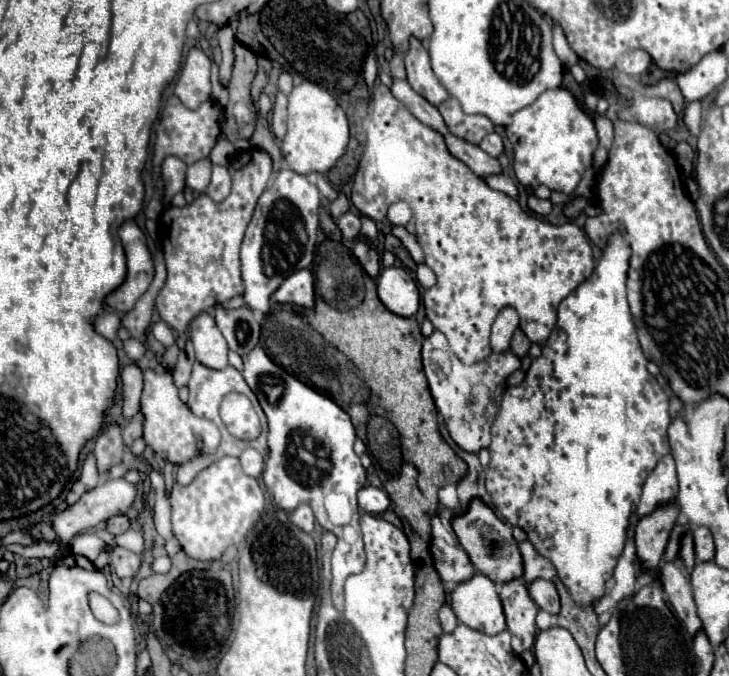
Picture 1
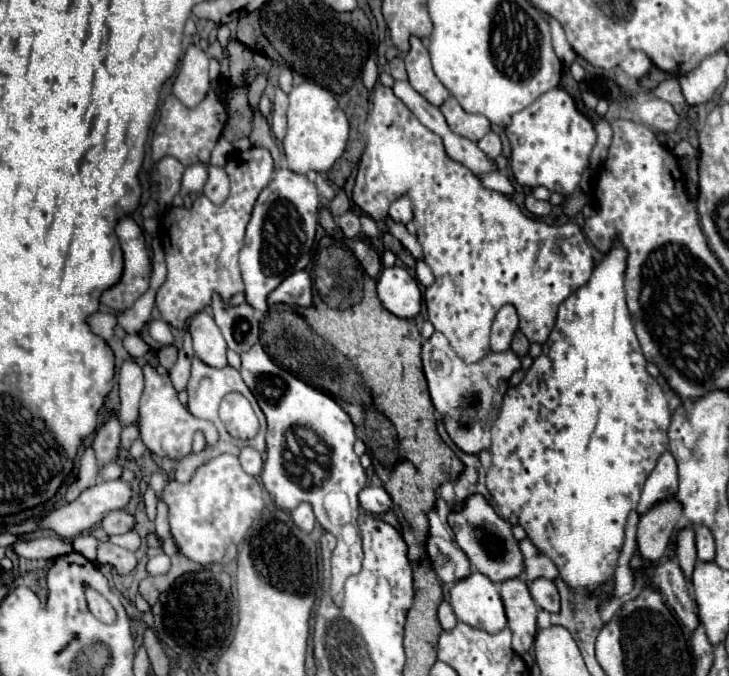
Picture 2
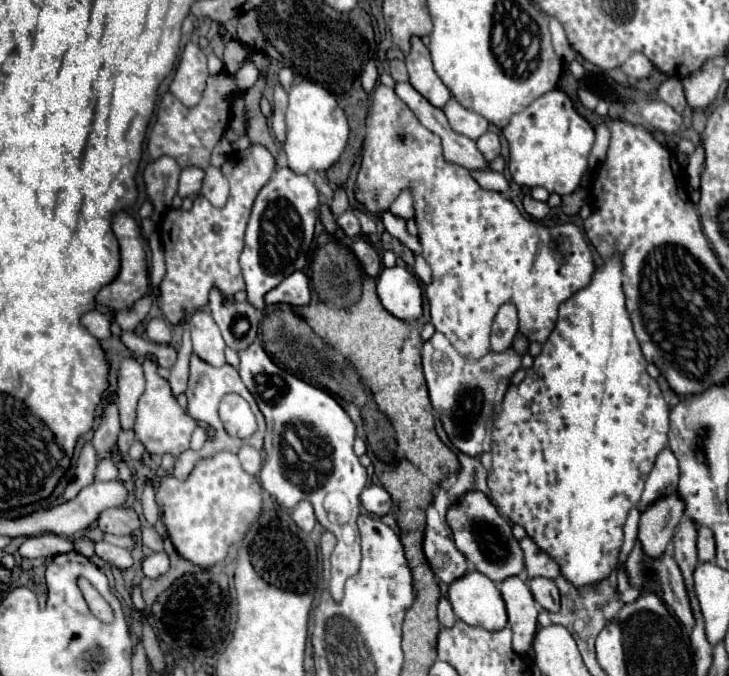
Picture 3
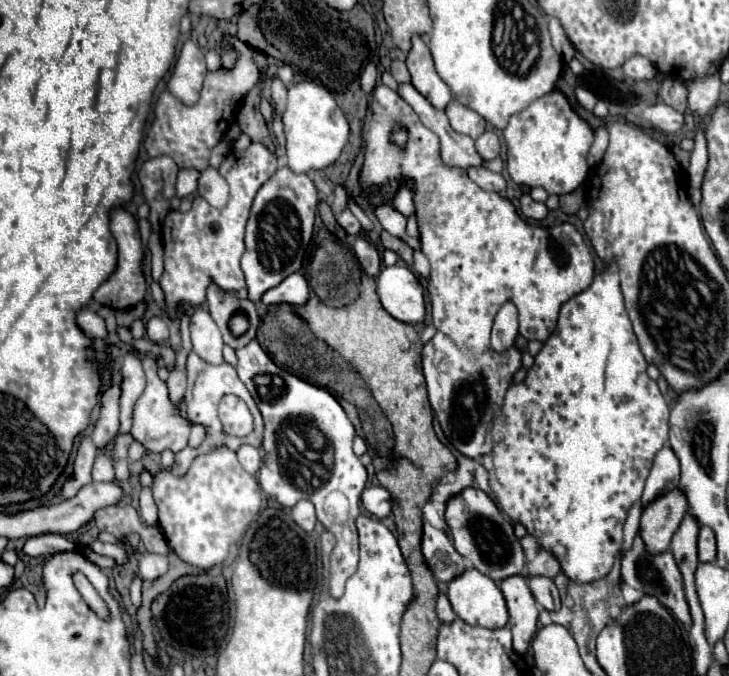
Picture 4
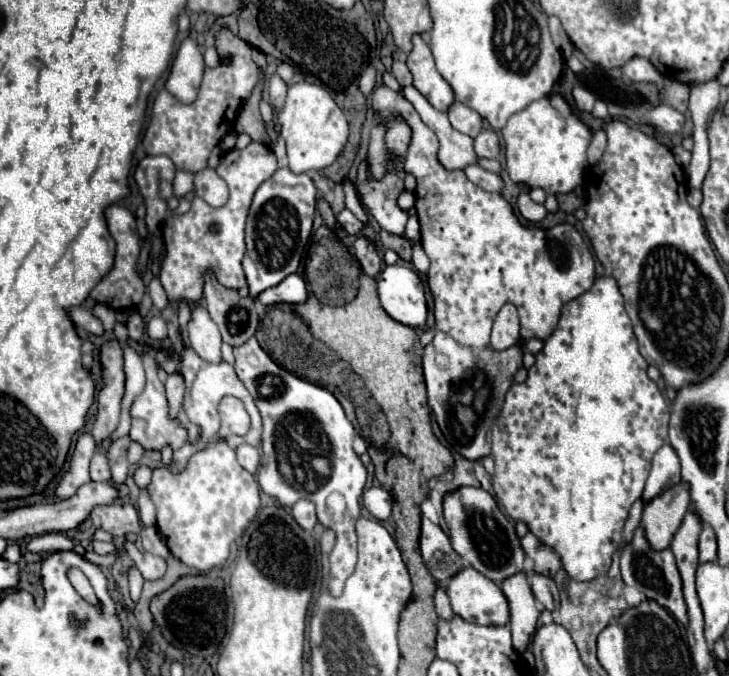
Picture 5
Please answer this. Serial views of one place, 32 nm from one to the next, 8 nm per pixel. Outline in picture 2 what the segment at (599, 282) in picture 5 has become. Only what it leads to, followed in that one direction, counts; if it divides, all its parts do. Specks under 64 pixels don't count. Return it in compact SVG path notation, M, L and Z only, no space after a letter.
M616 238L612 242L612 248L604 254L602 262L594 268L590 280L560 304L558 320L556 320L556 330L560 336L550 336L548 342L542 346L542 354L534 360L534 364L526 372L526 378L518 386L508 387L498 420L492 426L492 446L490 446L492 466L488 468L488 474L486 474L486 488L492 496L492 502L504 520L508 520L510 524L518 524L526 530L532 544L540 550L540 554L548 556L556 564L560 578L572 588L572 592L576 592L576 596L592 596L592 592L600 592L600 584L608 582L614 576L614 568L624 544L624 526L626 526L628 514L636 510L642 494L642 486L648 474L652 472L652 468L656 466L656 460L668 450L668 434L666 434L670 424L668 400L660 384L656 382L656 378L646 372L646 358L634 334L632 316L628 312L626 294L624 294L626 258L628 258L628 250Z

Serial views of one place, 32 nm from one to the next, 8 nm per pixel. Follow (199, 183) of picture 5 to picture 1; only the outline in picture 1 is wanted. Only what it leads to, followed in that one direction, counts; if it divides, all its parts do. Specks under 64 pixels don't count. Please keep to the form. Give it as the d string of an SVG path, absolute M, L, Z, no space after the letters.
M214 166L212 168L212 180L210 180L210 186L206 188L206 194L214 200L214 202L220 202L228 196L232 188L232 180L230 180L230 172L226 166Z

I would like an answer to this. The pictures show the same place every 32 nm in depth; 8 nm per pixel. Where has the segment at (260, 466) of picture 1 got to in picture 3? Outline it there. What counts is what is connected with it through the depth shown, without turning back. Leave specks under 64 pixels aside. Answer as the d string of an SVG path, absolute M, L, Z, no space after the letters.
M242 446L240 452L238 452L238 458L240 458L240 464L242 468L252 474L252 476L258 476L260 468L262 468L262 454L252 448L252 446Z

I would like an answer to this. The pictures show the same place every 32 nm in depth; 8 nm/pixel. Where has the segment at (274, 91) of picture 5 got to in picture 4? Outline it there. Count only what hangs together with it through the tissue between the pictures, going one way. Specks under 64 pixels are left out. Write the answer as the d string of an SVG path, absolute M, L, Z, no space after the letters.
M274 78L272 82L272 106L276 118L280 118L286 108L286 86L280 82L280 78Z

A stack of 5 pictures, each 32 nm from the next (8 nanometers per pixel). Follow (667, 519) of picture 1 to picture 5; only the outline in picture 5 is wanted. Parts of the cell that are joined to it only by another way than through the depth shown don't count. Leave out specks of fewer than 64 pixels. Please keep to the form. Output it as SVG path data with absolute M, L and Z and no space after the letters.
M676 484L654 500L650 500L644 506L640 522L648 544L652 544L652 548L656 550L666 550L688 508L688 484Z

